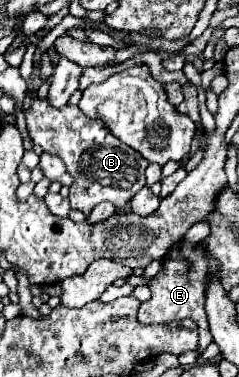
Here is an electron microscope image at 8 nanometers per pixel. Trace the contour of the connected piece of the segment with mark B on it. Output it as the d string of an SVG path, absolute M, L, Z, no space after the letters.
M36 98L32 108L26 112L26 124L36 146L64 160L66 170L74 176L74 184L70 186L70 206L84 212L86 216L96 204L104 200L122 210L132 200L132 196L146 186L144 170L148 162L142 158L142 154L130 150L130 146L124 142L118 142L118 138L106 130L102 120L86 118L78 106L66 104L62 108L52 108L48 98Z

